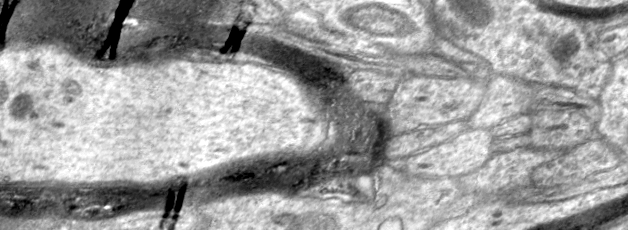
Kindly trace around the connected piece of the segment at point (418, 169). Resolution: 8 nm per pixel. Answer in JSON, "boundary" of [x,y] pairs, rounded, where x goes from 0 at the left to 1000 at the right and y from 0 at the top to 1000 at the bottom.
{"boundary":[[[745,561],[721,604],[661,665],[646,691],[645,743],[664,770],[732,770],[769,722],[783,678],[780,561]]]}

